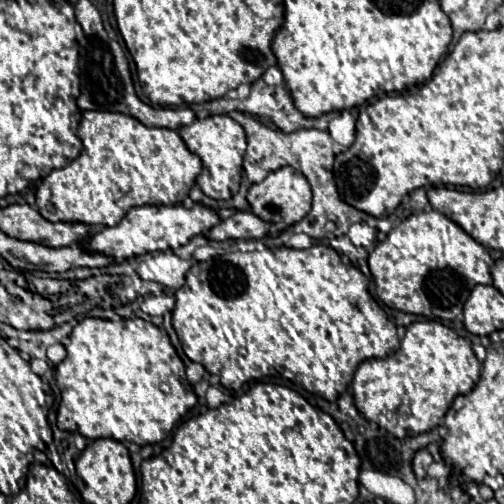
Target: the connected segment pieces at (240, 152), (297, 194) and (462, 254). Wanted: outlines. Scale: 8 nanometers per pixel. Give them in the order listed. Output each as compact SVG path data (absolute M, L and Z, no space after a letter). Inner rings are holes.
M220 114L220 116L206 116L202 120L198 118L190 126L180 128L178 134L186 142L188 150L200 156L202 160L202 172L196 178L200 190L214 200L230 200L238 192L242 180L242 162L248 146L244 128L240 128L240 124L236 124L230 116Z
M284 166L284 168L278 168L274 172L270 172L260 184L252 184L246 200L248 200L254 216L272 224L278 230L284 230L288 226L298 224L310 212L312 192L308 188L308 180L304 180L304 176L300 172Z
M424 210L420 214L408 216L396 228L388 232L388 236L374 248L368 258L370 272L376 284L376 296L390 308L422 314L428 318L440 320L456 320L462 316L464 302L468 300L470 292L478 284L492 284L490 268L494 264L487 248L478 244L472 236L468 236L456 222L446 218L438 210Z

